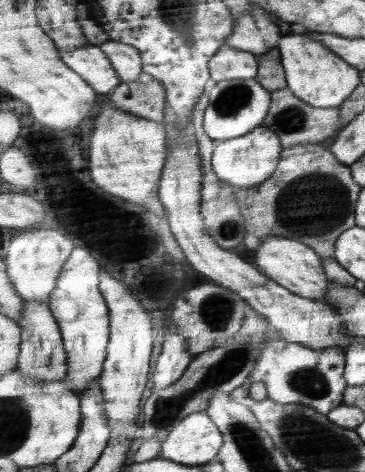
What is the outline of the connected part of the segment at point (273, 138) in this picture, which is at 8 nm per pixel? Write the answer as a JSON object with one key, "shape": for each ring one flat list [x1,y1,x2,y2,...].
{"shape":[[266,124,243,137,217,143,213,165,216,174,233,187,253,187,266,182,279,168,285,146,280,135]]}

